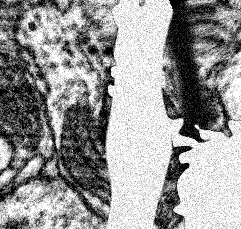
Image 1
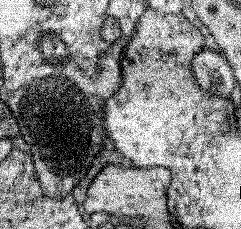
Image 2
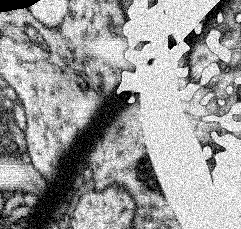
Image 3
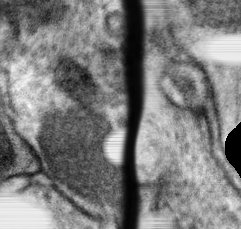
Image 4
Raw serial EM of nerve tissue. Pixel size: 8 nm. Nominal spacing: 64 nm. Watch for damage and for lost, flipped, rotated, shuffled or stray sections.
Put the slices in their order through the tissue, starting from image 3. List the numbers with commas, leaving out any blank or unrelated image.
3, 1, 4, 2

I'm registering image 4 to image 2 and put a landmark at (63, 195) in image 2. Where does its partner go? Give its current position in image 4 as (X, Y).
(103, 214)

